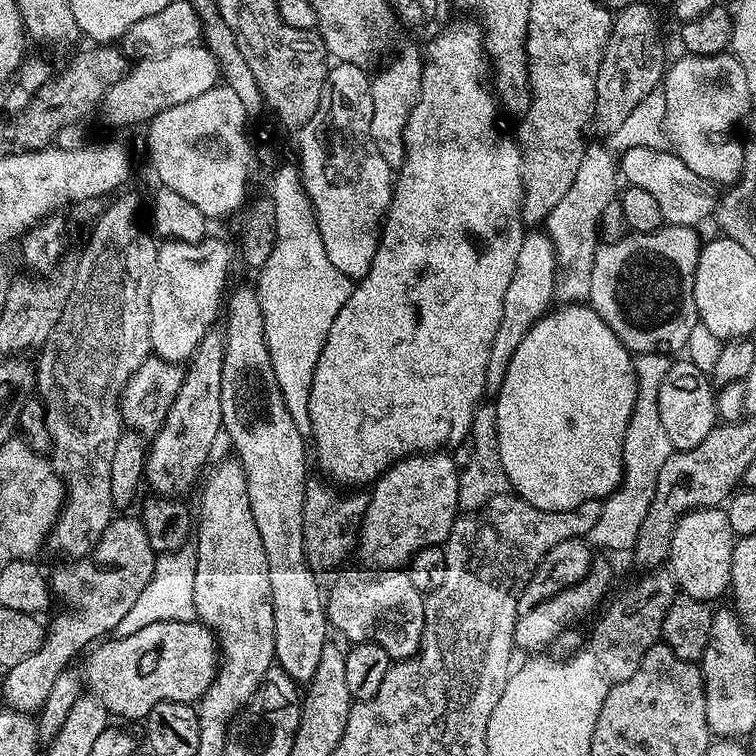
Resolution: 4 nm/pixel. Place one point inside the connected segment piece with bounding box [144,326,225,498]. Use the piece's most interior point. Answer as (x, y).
(182, 446)

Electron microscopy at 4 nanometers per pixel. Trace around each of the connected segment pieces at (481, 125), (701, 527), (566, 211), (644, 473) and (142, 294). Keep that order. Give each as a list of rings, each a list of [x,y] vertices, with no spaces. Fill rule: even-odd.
[[[449,23],[444,31],[430,41],[427,41],[426,51],[422,56],[424,69],[420,79],[420,97],[414,106],[414,110],[408,119],[408,125],[404,131],[404,161],[400,164],[394,176],[394,187],[392,189],[392,203],[388,205],[388,214],[384,218],[384,223],[380,230],[380,241],[374,254],[374,262],[365,276],[353,287],[352,297],[338,310],[338,318],[330,326],[330,334],[322,348],[320,361],[313,374],[311,399],[309,414],[311,417],[311,433],[316,434],[316,448],[320,451],[320,464],[328,472],[333,472],[336,476],[372,476],[378,478],[387,468],[391,468],[398,460],[405,456],[417,454],[428,454],[433,450],[448,449],[453,450],[460,443],[469,439],[472,430],[472,420],[476,417],[476,410],[480,407],[486,396],[484,383],[486,382],[486,362],[490,362],[490,348],[494,342],[494,334],[498,334],[498,322],[502,322],[502,298],[506,298],[506,286],[510,286],[510,278],[514,278],[514,262],[518,258],[518,250],[522,250],[522,242],[526,235],[526,225],[522,206],[524,205],[524,160],[520,156],[520,145],[511,135],[508,136],[496,125],[496,108],[498,112],[498,100],[490,91],[490,84],[484,81],[484,68],[486,72],[486,53],[484,51],[484,34],[479,23],[476,24],[455,24]]]
[[[723,507],[693,508],[686,513],[676,524],[668,551],[670,571],[677,589],[685,596],[705,602],[713,602],[723,592],[725,595],[732,583],[732,559],[737,539]]]
[[[585,143],[582,162],[570,190],[554,210],[550,210],[546,221],[546,231],[556,251],[555,299],[564,304],[574,304],[588,300],[590,294],[590,274],[594,270],[594,258],[598,247],[599,219],[602,210],[610,201],[617,199],[618,160],[608,148],[600,144]]]
[[[641,352],[635,357],[636,361],[636,401],[632,417],[624,435],[624,479],[619,488],[603,501],[600,508],[598,522],[588,531],[586,540],[593,549],[609,548],[612,552],[624,552],[635,549],[636,540],[642,530],[642,522],[646,522],[646,512],[650,510],[650,504],[654,502],[654,490],[658,486],[658,474],[662,474],[662,466],[673,454],[673,446],[669,435],[666,434],[666,426],[662,426],[662,414],[658,414],[658,390],[662,390],[662,382],[668,373],[669,357],[663,352]]]
[[[119,196],[97,218],[88,236],[88,245],[76,264],[76,281],[70,284],[66,306],[54,330],[50,330],[50,338],[40,345],[40,361],[34,365],[36,392],[44,405],[44,428],[50,441],[52,469],[63,480],[66,489],[64,509],[46,541],[47,551],[56,556],[87,557],[104,533],[104,527],[114,519],[110,462],[114,462],[114,446],[122,431],[120,396],[130,377],[152,352],[150,294],[156,277],[158,244],[149,229],[140,225],[139,202],[132,196]]]

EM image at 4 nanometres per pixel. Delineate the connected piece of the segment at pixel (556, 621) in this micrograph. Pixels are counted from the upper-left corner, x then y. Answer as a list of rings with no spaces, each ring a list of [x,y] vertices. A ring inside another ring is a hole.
[[[600,558],[593,559],[592,566],[589,568],[584,579],[577,584],[569,584],[556,590],[549,600],[544,600],[541,604],[536,604],[533,608],[525,607],[516,617],[514,626],[513,645],[517,649],[525,648],[528,654],[538,654],[542,648],[546,647],[555,636],[560,636],[571,624],[579,622],[583,616],[588,616],[592,611],[597,611],[596,606],[604,595],[607,597],[608,583],[612,580],[612,568],[606,561]]]

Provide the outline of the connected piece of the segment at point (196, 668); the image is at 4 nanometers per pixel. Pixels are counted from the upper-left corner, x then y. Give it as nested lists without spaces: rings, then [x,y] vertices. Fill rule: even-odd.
[[[166,618],[162,622],[148,624],[137,632],[130,632],[119,638],[105,639],[97,643],[87,656],[88,661],[83,662],[82,668],[86,673],[86,684],[91,695],[97,696],[108,707],[113,717],[125,716],[126,719],[136,722],[143,721],[148,712],[154,710],[154,706],[158,706],[158,702],[163,700],[177,700],[183,704],[199,701],[215,678],[218,667],[216,634],[211,628],[196,620]]]

